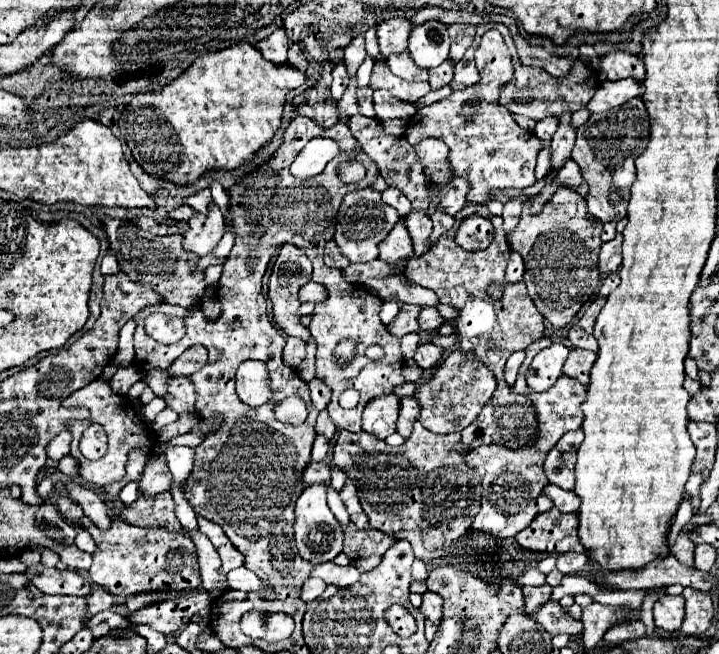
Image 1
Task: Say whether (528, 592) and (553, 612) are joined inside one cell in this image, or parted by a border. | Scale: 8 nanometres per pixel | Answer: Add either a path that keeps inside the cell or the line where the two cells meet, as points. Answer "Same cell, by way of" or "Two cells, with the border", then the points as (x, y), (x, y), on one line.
Two cells, with the border (531, 616), (533, 613), (537, 613), (537, 611), (550, 600)

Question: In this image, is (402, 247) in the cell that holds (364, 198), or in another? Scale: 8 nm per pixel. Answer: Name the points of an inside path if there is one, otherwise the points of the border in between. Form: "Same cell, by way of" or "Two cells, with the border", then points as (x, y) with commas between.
Two cells, with the border (378, 258), (378, 246), (380, 246), (381, 241), (384, 241), (389, 236), (389, 233), (392, 232), (393, 227), (400, 220)

